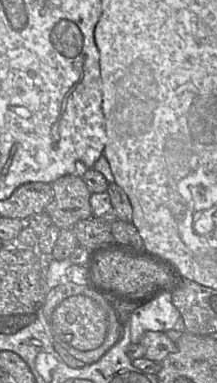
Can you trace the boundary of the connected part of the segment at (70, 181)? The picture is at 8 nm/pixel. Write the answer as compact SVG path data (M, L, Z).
M69 174L51 183L53 200L45 212L60 229L73 229L78 221L93 215L91 191L81 175Z

